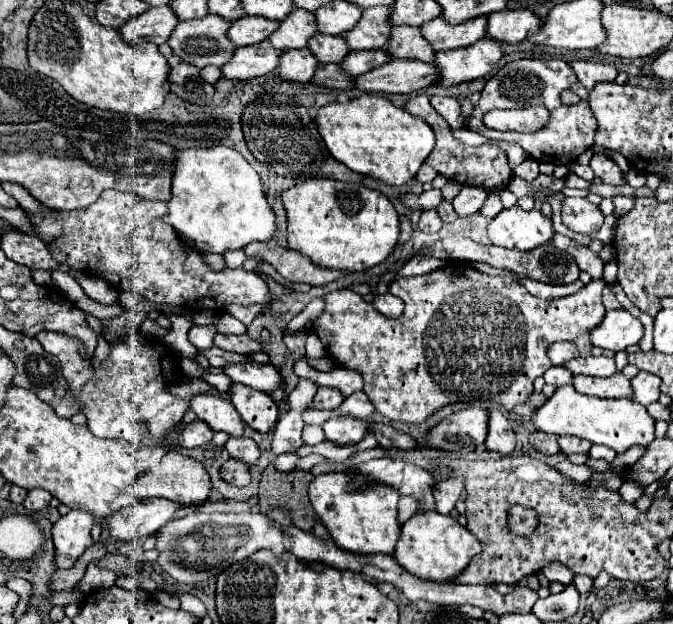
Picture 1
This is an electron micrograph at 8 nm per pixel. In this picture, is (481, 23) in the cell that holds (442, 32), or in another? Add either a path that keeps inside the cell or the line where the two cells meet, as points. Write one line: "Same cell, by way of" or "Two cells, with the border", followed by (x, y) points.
Same cell, by way of (462, 41)

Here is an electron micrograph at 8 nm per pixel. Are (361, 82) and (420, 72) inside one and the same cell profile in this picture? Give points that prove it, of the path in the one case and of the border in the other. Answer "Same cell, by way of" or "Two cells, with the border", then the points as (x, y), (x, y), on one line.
Same cell, by way of (390, 78)

